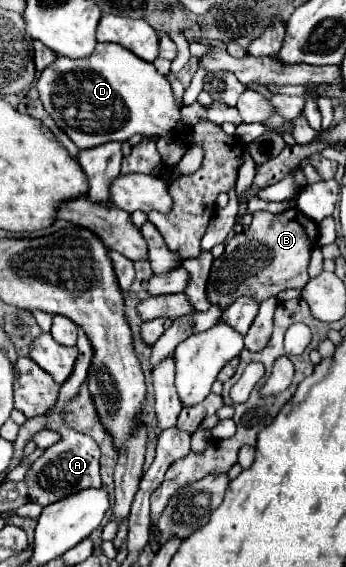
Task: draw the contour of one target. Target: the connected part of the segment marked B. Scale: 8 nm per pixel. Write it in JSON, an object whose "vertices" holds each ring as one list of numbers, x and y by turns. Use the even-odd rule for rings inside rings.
{"vertices":[[287,208,281,214,255,212,253,222,247,230,235,234,227,244,225,252,213,260,207,294,211,304,227,308,241,296,253,296,263,302,287,288,301,290,307,280,307,266,313,246,317,246,319,228,299,208]]}

